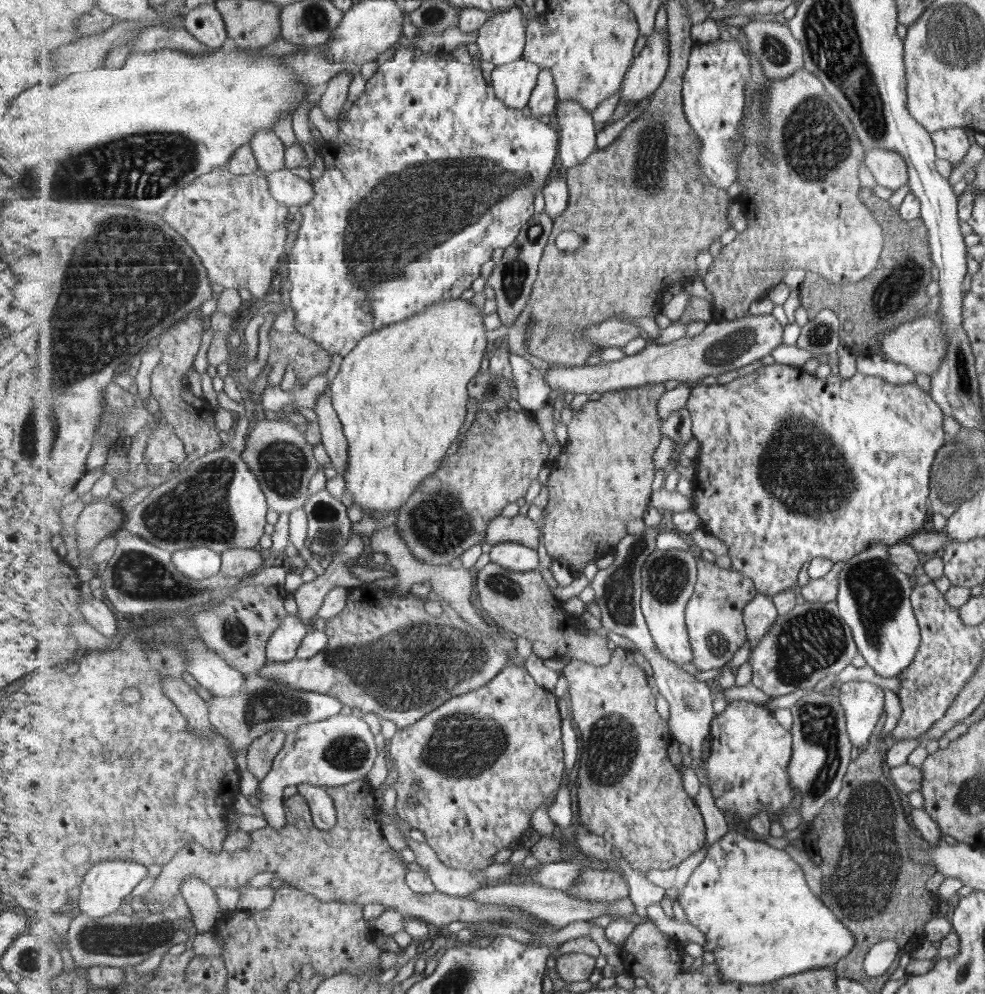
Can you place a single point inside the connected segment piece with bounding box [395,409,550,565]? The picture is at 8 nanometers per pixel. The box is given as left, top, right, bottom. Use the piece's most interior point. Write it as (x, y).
(494, 465)

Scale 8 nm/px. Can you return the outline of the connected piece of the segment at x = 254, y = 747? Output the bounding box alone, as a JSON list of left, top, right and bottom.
[247,727,287,781]

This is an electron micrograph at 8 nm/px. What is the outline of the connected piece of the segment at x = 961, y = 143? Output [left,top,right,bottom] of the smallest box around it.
[931,127,969,166]

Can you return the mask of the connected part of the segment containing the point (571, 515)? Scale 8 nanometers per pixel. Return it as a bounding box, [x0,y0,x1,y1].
[543,383,665,578]

